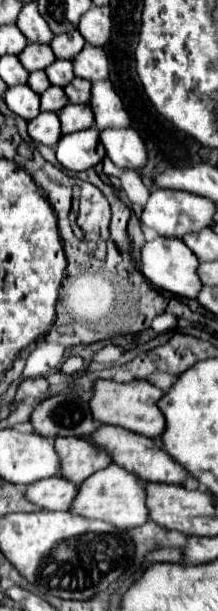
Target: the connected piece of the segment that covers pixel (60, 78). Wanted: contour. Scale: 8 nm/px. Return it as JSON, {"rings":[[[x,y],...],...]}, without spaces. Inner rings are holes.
{"rings":[[[55,59],[45,71],[47,71],[49,81],[53,85],[59,85],[59,87],[67,85],[67,81],[71,81],[71,77],[75,77],[73,75],[73,65],[67,59]]]}

